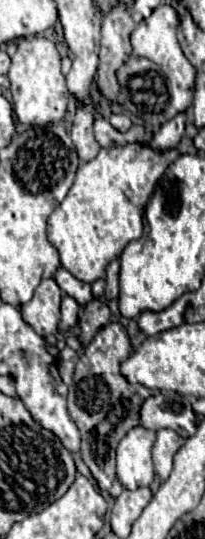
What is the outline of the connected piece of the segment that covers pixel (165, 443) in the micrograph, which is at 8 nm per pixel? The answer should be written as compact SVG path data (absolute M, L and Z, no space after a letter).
M165 428L165 430L157 432L157 440L153 444L153 464L155 464L155 472L159 474L161 480L169 478L169 474L173 470L173 456L181 448L183 442L185 442L185 438L181 438L173 430Z

